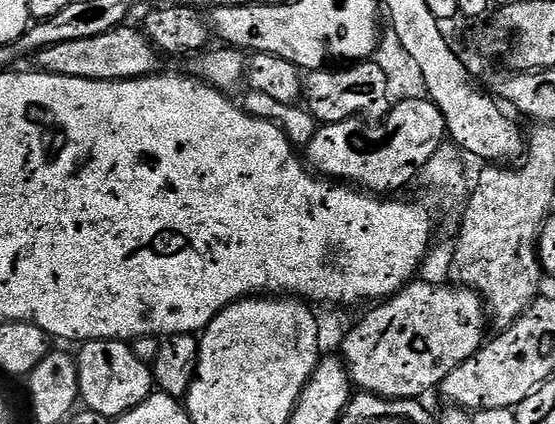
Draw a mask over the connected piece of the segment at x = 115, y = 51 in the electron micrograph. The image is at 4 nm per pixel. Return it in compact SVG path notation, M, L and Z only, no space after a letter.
M128 28L111 29L106 35L94 35L94 39L74 39L74 43L46 47L35 54L35 68L41 73L95 81L137 81L139 77L151 77L161 68L161 54L153 49L139 28Z

